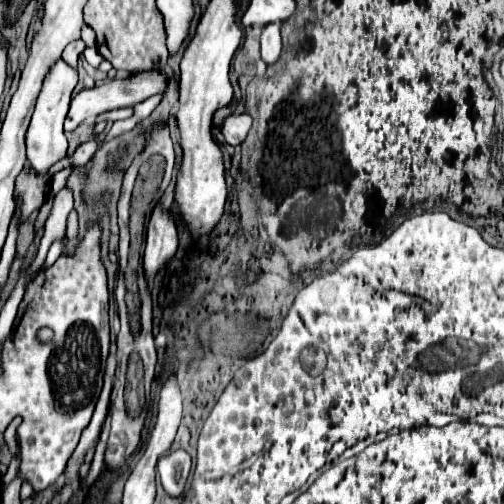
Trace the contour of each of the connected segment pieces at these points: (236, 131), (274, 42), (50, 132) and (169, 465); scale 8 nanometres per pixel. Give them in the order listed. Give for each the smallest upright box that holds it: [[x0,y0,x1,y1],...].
[[221,113,251,145],[261,23,281,63],[27,59,79,173],[157,449,191,497]]

